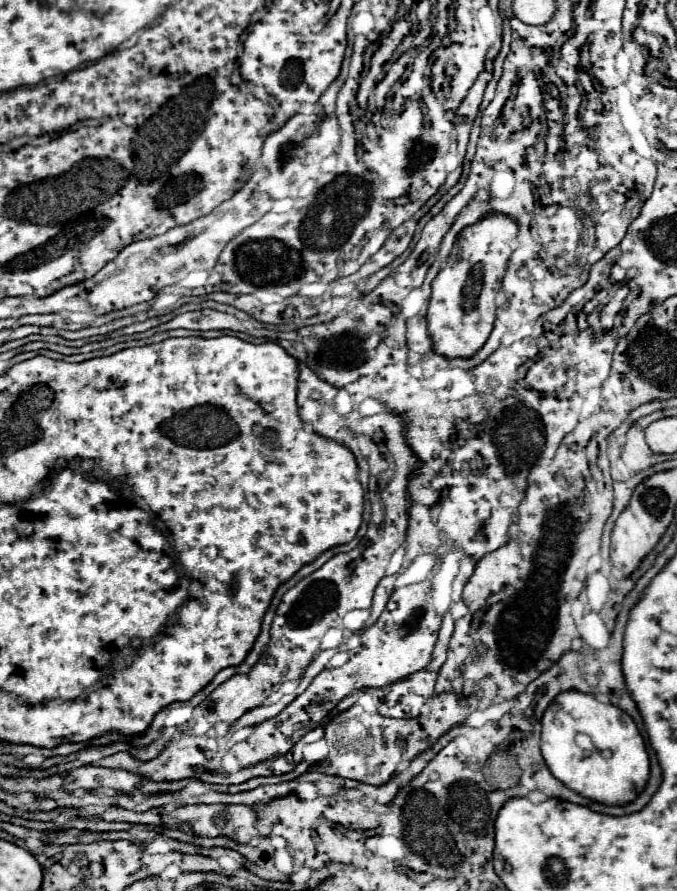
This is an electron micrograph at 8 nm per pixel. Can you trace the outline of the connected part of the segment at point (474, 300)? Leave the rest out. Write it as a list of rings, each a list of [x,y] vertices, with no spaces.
[[[501,214],[479,220],[475,226],[465,228],[457,236],[447,266],[433,282],[433,294],[427,310],[427,330],[435,354],[447,360],[471,358],[483,348],[493,330],[497,310],[495,296],[501,290],[501,280],[513,252],[515,238],[515,222]]]

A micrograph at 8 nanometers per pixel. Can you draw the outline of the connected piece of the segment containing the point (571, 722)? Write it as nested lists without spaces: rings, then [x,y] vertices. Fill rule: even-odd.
[[[575,690],[559,694],[543,714],[541,754],[551,774],[577,794],[599,804],[627,804],[633,802],[649,780],[649,756],[643,736],[639,734],[631,716],[613,704],[603,704],[591,694],[579,694]],[[587,734],[591,740],[599,740],[601,746],[587,752],[577,746],[575,736]],[[601,750],[609,750],[611,758],[605,760]]]

